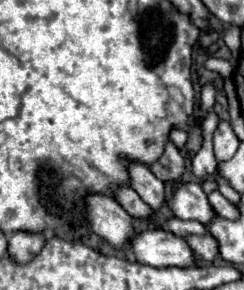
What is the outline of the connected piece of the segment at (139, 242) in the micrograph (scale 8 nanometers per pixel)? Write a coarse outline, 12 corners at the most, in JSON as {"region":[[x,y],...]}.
{"region":[[150,228],[130,242],[140,264],[188,268],[198,262],[188,242]]}

